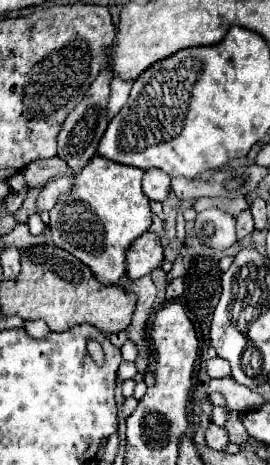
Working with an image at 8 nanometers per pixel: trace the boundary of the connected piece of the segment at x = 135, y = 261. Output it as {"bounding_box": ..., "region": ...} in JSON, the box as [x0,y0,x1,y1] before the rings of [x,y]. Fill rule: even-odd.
{"bounding_box":[126,232,164,280],"region":[[[154,232],[142,234],[128,250],[128,262],[126,262],[128,278],[136,280],[154,272],[156,268],[162,266],[162,260],[164,260],[164,250],[160,238]]]}

